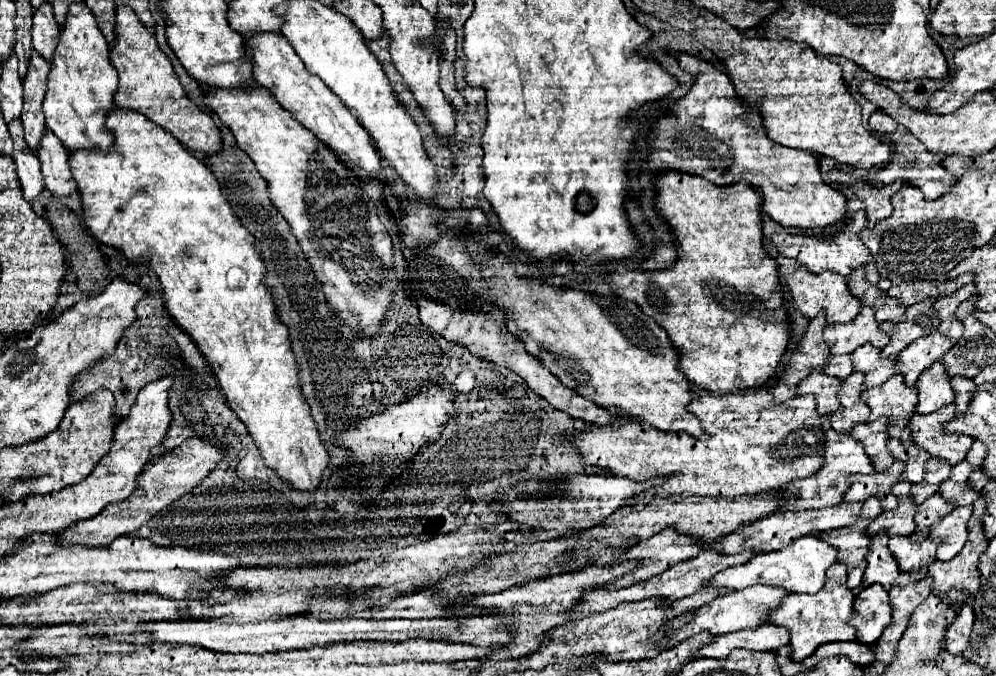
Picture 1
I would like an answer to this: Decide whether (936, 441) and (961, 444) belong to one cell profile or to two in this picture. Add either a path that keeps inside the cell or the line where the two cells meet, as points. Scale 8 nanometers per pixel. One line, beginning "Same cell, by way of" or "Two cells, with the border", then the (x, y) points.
Same cell, by way of (949, 443)

